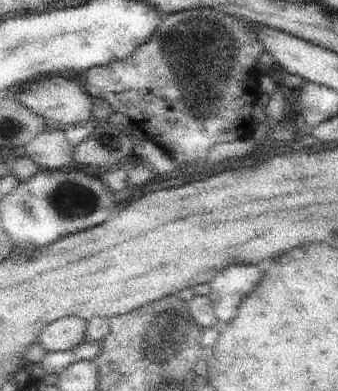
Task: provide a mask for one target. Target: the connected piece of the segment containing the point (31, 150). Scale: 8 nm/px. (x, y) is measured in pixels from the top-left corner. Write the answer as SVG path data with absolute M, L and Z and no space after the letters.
M49 127L47 131L34 137L24 145L26 155L29 156L42 170L60 170L62 167L72 166L75 148L65 137L63 130Z

